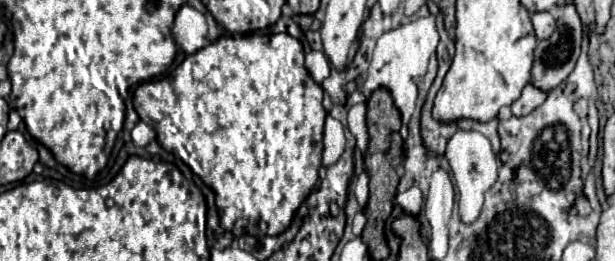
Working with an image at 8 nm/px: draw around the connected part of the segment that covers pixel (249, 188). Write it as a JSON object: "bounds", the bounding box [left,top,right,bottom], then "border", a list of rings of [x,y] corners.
{"bounds":[134,33,328,237],"border":[[[286,33],[220,37],[188,55],[166,77],[138,85],[134,91],[134,107],[138,115],[150,117],[144,122],[156,123],[154,128],[161,146],[184,159],[184,163],[212,187],[221,226],[234,231],[236,223],[246,223],[244,231],[254,237],[266,233],[278,235],[290,227],[296,211],[320,177],[324,149],[322,129],[328,115],[322,105],[324,91],[304,67],[302,43]]]}

